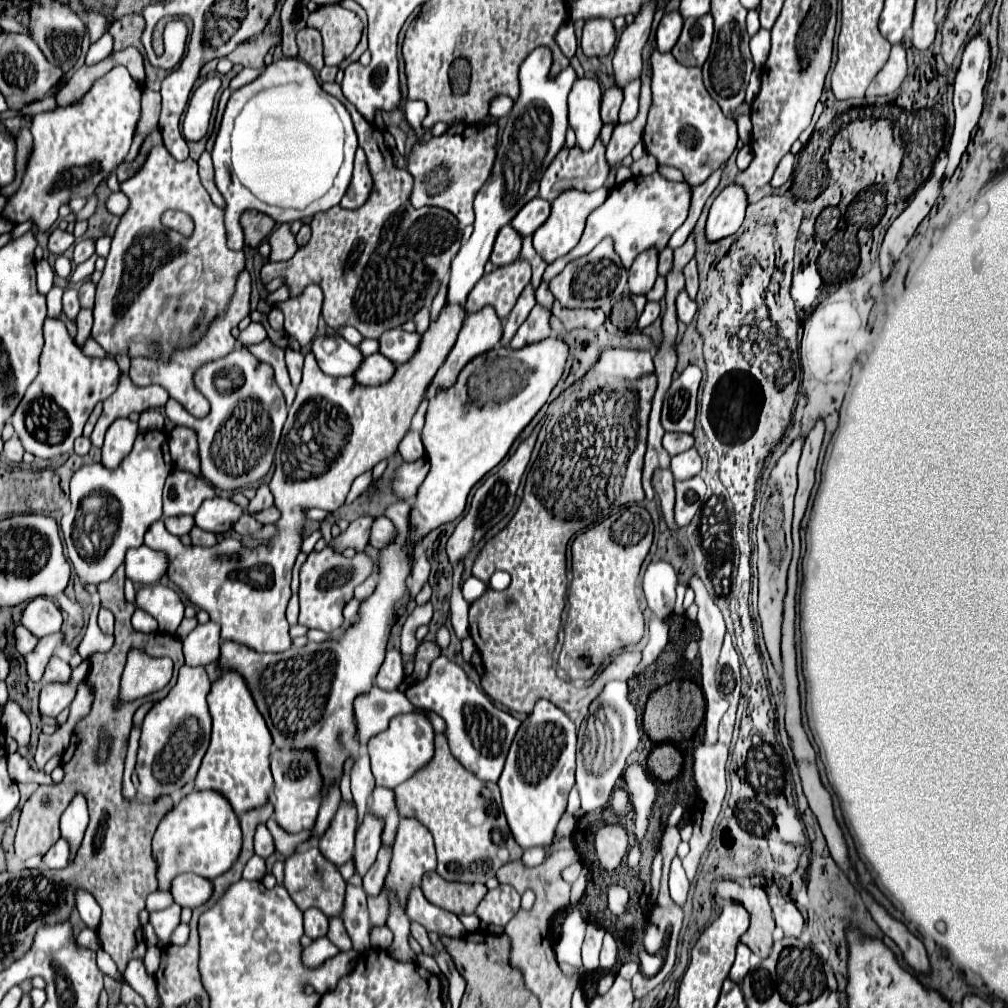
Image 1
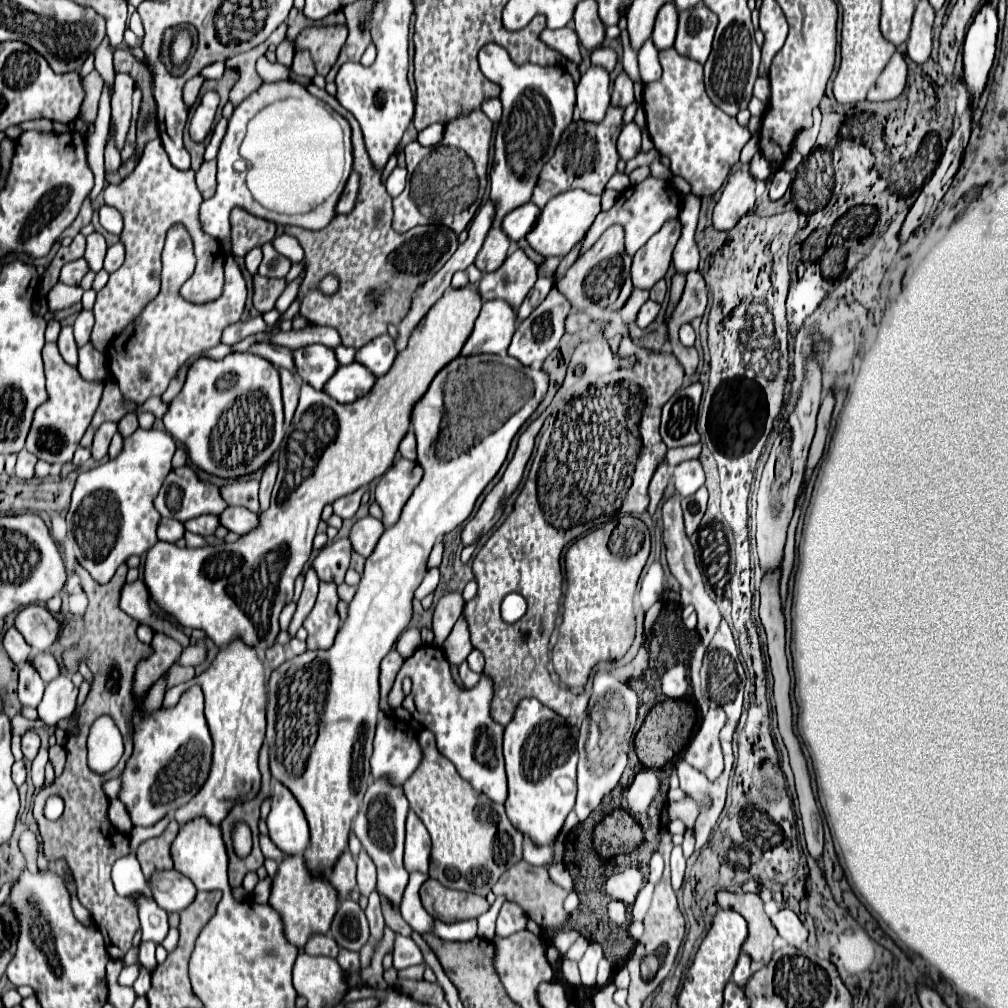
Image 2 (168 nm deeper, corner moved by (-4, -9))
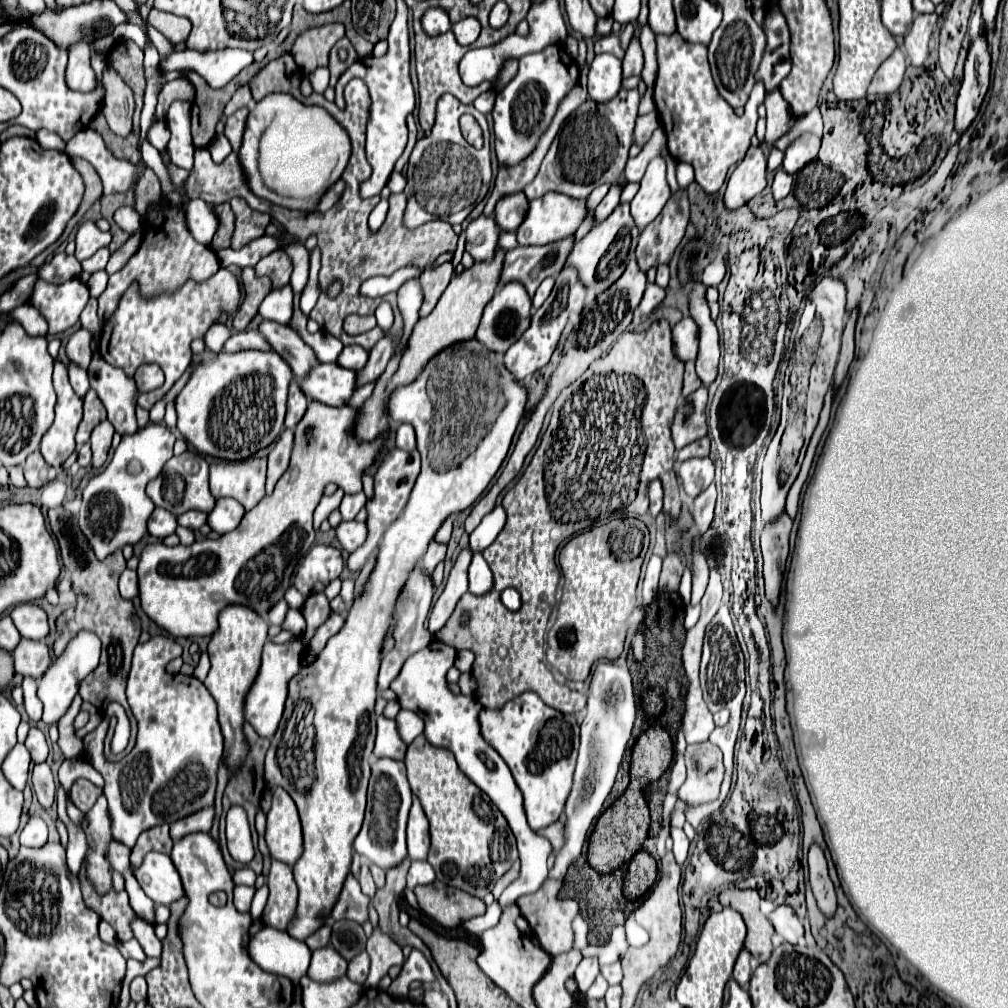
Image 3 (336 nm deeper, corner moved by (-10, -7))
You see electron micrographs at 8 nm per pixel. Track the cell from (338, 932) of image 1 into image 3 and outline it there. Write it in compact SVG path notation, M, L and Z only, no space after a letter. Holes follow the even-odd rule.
M362 952L348 964L348 978L356 984L364 984L368 978L368 970L370 970L370 958L366 952Z

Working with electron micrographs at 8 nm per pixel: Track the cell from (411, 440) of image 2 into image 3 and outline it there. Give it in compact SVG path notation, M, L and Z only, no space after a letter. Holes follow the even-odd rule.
M400 424L396 430L396 446L402 450L414 450L416 448L416 436L414 428L410 424Z

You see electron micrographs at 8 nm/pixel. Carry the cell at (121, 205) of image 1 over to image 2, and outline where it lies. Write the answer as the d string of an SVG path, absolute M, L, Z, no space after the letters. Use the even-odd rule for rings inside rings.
M104 204L100 208L100 224L104 226L104 230L108 230L112 234L120 234L122 232L122 216L112 206L106 206Z

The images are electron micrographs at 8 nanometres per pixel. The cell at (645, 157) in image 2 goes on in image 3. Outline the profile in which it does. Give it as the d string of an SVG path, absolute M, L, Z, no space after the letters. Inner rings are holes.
M558 192L542 194L542 198L534 198L534 200L528 202L526 218L524 218L522 226L518 226L518 230L516 230L518 244L522 244L522 246L528 246L528 244L542 246L542 244L562 240L562 238L566 238L566 236L570 236L578 230L578 226L584 220L586 214L588 214L588 210L584 208L582 200L574 200L574 198L558 194Z

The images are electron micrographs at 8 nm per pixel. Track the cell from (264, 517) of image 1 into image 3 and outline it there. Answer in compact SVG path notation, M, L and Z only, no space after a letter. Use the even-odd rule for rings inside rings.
M218 498L214 510L208 512L206 524L218 534L226 534L238 526L242 516L244 516L244 508L238 502L234 502L234 498Z

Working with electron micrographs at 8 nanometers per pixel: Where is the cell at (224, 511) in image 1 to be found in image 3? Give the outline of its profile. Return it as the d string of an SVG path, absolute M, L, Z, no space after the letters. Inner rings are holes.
M188 510L184 514L180 514L176 518L178 526L184 526L184 528L190 528L190 530L198 530L200 526L206 524L206 512L200 512L200 510Z

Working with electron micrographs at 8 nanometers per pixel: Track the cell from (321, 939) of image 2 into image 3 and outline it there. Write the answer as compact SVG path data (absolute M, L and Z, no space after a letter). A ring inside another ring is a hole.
M320 948L312 952L312 962L308 968L308 978L314 982L334 982L346 976L348 962L332 948Z

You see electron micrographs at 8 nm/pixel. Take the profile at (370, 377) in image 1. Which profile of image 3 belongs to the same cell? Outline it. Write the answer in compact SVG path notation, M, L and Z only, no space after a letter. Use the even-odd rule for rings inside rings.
M318 364L298 382L298 386L308 400L322 402L326 406L344 406L354 394L356 374L338 364Z

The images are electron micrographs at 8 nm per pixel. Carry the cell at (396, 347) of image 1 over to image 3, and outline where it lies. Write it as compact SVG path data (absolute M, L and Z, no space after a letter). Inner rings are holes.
M344 346L336 364L348 370L360 370L366 364L366 358L368 358L368 352L362 350L360 346Z

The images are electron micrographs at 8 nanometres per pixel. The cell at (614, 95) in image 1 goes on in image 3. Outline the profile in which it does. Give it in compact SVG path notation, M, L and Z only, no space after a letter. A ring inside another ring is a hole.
M632 36L632 40L630 40L630 46L624 54L622 64L624 64L624 78L628 78L632 74L640 76L642 66L644 66L644 56L642 56L642 48L640 48L640 40L636 36Z

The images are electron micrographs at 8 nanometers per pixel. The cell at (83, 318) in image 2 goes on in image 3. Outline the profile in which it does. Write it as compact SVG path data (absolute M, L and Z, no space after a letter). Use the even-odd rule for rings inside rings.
M80 328L80 330L76 330L70 336L70 340L66 344L66 356L68 356L68 360L74 362L74 364L78 364L78 366L84 366L84 370L88 370L90 360L92 360L90 340L92 340L90 332L86 332L86 330Z

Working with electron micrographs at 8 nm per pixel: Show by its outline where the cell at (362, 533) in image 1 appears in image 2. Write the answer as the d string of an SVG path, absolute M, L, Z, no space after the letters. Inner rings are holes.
M342 538L332 544L326 544L312 560L312 566L316 568L320 580L342 584L344 574L350 566L350 556L352 556L352 544L348 538Z

